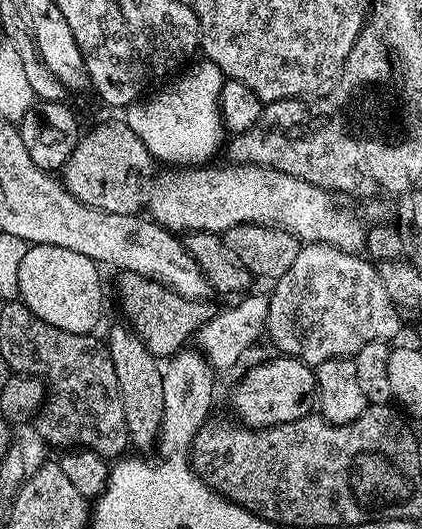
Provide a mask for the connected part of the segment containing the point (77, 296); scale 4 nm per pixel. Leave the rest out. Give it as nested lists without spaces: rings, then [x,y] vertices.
[[[31,244],[21,260],[19,271],[19,287],[17,296],[44,323],[52,323],[52,327],[60,327],[60,331],[93,334],[94,328],[102,321],[102,277],[98,274],[99,266],[77,251],[66,247]]]

